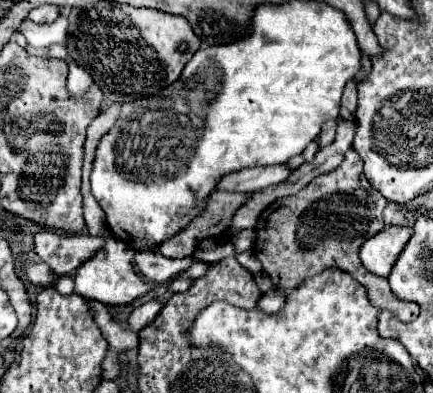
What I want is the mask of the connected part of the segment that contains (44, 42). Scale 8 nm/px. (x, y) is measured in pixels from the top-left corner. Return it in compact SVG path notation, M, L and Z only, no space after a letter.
M59 17L51 25L37 25L25 19L19 27L23 37L33 47L49 47L49 45L65 45L67 41L67 17Z

